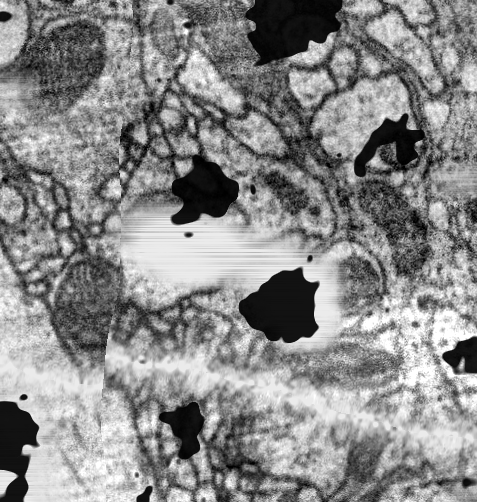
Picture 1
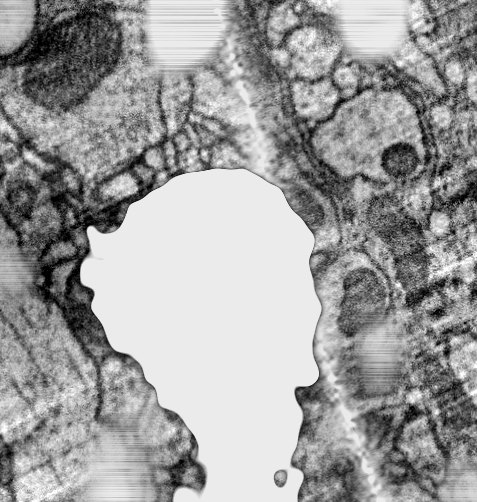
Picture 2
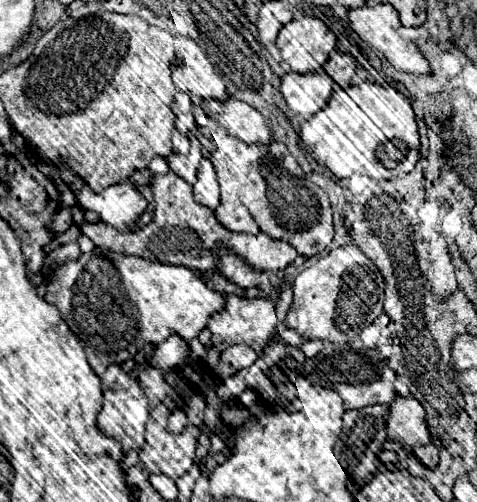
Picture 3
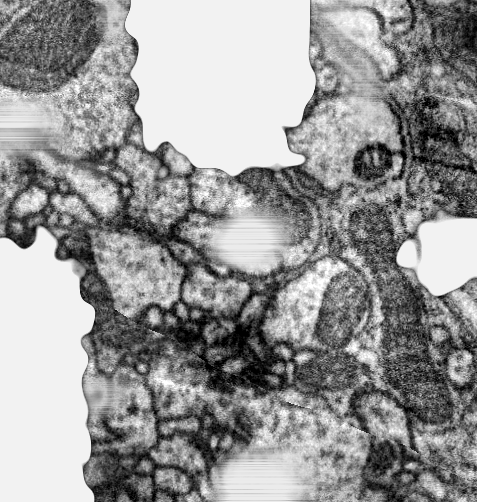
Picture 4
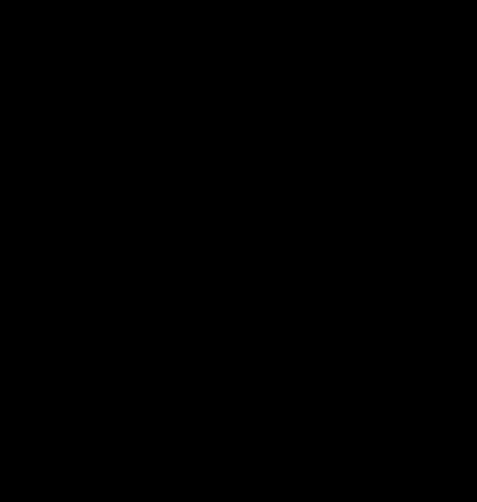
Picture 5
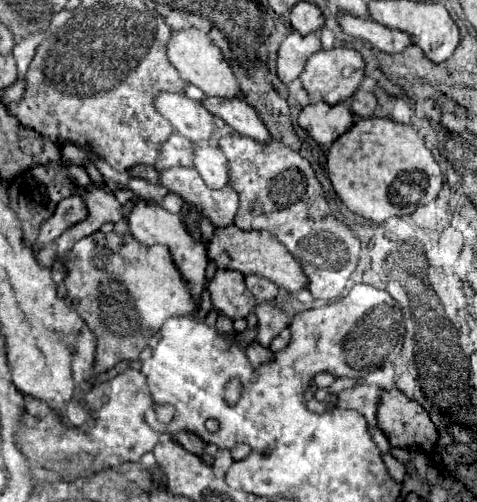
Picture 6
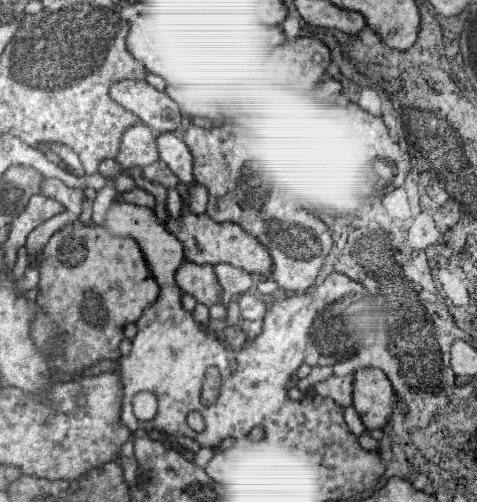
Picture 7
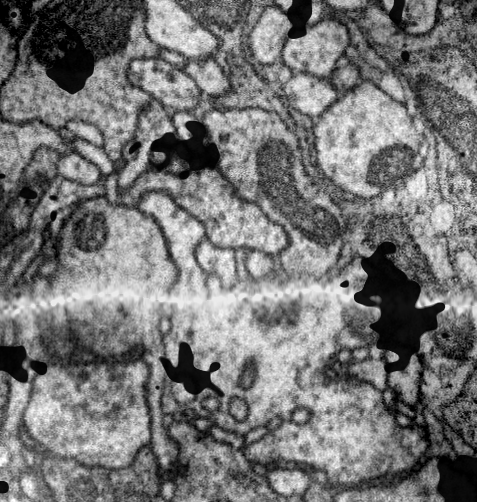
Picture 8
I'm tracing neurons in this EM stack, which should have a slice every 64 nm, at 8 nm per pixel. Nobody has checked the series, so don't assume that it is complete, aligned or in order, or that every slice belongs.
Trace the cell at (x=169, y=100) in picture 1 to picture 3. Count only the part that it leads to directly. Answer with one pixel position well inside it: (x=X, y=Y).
(x=186, y=166)

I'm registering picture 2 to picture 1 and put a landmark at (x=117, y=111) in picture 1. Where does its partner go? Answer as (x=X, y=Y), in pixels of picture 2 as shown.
(x=130, y=104)

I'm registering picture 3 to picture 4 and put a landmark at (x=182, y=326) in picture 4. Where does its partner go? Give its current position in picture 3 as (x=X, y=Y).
(x=207, y=349)

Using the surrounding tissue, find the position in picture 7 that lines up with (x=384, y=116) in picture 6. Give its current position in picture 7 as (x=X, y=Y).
(x=353, y=103)

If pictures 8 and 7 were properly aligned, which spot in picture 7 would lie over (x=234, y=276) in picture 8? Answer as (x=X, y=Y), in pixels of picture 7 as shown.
(x=211, y=291)

